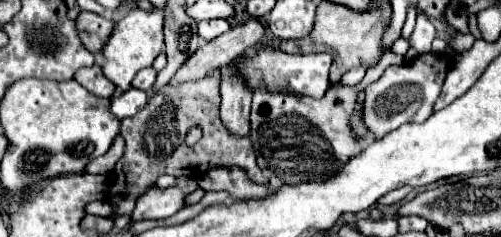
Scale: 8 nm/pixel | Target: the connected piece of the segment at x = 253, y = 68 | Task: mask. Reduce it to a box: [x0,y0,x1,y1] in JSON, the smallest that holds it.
[241,47,331,99]

